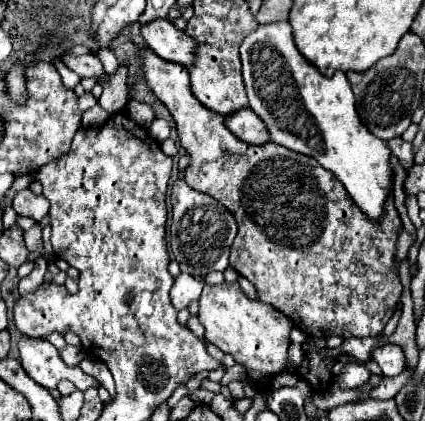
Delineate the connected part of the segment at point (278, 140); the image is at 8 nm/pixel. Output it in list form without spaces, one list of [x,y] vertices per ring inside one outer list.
[[[289,22],[259,26],[255,32],[251,32],[251,36],[247,36],[241,44],[241,62],[249,108],[265,122],[271,134],[271,142],[315,158],[323,168],[331,170],[337,176],[337,180],[347,188],[353,202],[369,216],[369,220],[377,220],[383,214],[383,202],[393,182],[393,170],[389,162],[391,152],[387,148],[387,142],[375,138],[361,124],[359,114],[355,110],[355,96],[345,72],[337,70],[331,78],[319,74],[319,70],[311,62],[307,62],[307,58],[301,56]]]

